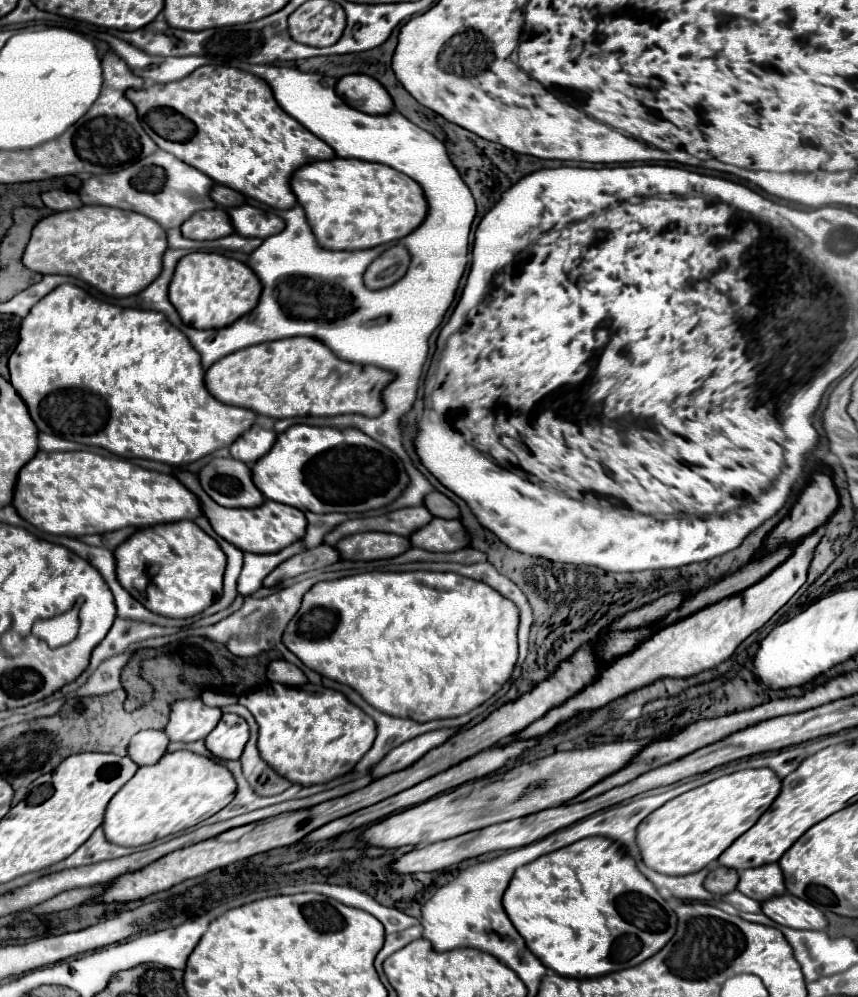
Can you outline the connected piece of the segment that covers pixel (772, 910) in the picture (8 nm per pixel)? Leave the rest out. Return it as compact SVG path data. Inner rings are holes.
M783 894L783 896L771 898L769 902L763 902L761 910L773 922L795 928L795 930L825 930L827 928L827 920L823 912L819 912L815 906L811 906L809 902L793 894Z

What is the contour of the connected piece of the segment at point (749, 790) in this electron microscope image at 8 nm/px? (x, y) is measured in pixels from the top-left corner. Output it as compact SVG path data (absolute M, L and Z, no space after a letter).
M757 768L721 776L669 800L637 828L637 844L643 862L669 876L685 876L703 870L709 862L717 860L719 854L737 840L737 836L747 832L759 820L777 798L779 790L781 780L777 774L769 768Z

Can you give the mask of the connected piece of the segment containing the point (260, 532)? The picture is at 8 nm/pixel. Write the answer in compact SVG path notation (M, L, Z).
M177 472L177 478L183 482L183 486L191 488L193 494L199 498L201 504L201 512L203 516L207 516L207 520L211 522L213 530L227 542L231 542L233 546L237 546L243 552L257 552L257 554L269 554L269 552L279 552L285 546L301 540L305 536L305 528L307 528L307 520L305 514L293 506L285 506L281 502L273 502L267 500L263 502L263 506L257 508L223 508L219 504L215 504L201 488L198 477L189 472Z

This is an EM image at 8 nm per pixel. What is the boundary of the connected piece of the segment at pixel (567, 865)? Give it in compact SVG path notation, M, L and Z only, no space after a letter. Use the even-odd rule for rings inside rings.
M589 836L567 848L545 854L515 870L503 894L503 908L525 938L529 950L561 976L595 978L641 964L657 954L675 934L677 916L655 886L637 870L625 846L603 836Z

